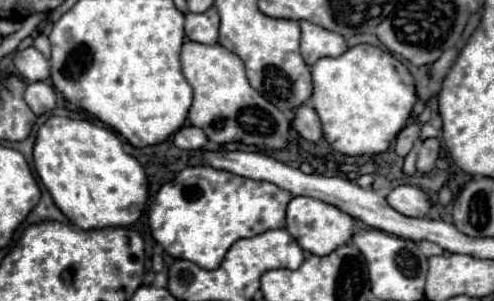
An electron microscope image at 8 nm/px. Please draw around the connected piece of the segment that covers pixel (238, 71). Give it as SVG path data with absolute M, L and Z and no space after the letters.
M185 42L181 50L181 66L187 82L193 88L189 122L201 128L211 142L243 142L247 146L265 148L267 152L283 150L289 146L291 120L249 86L245 64L237 54L229 52L221 44L205 46L197 42Z

